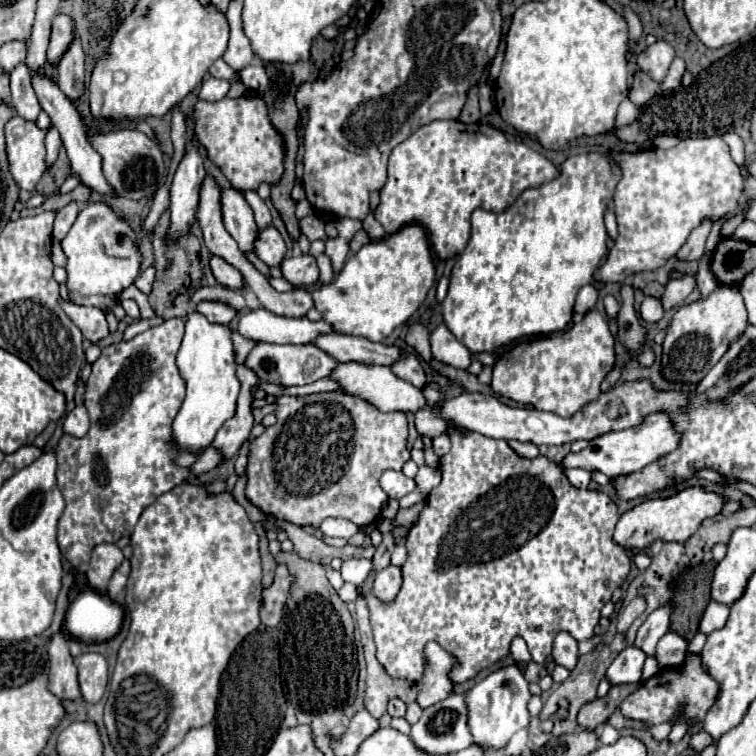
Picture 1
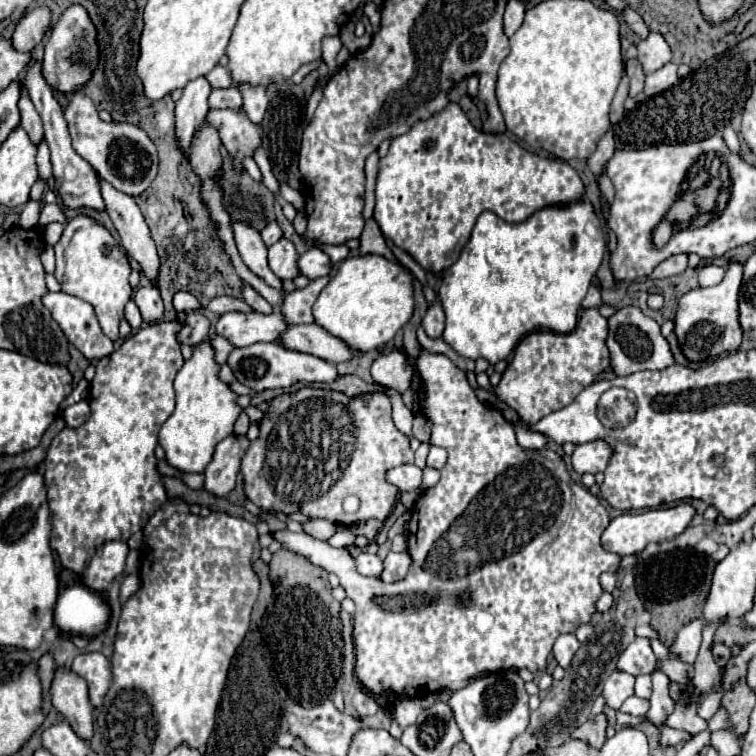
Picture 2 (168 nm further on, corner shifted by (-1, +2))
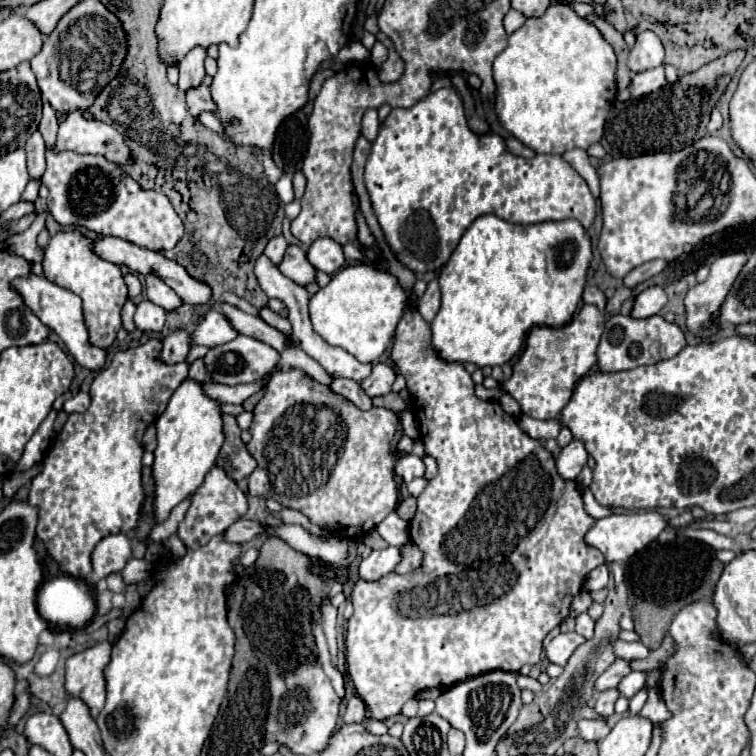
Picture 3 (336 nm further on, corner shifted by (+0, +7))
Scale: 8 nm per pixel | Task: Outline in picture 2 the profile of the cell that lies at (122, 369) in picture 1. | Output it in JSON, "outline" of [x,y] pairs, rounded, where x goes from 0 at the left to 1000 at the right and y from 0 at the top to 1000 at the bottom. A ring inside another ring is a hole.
{"outline":[[[205,427],[205,430],[194,430],[192,435],[187,435],[184,440],[179,440],[176,446],[171,446],[155,464],[149,464],[144,472],[136,472],[134,478],[128,478],[128,493],[120,504],[120,525],[118,525],[118,536],[120,536],[120,552],[102,567],[97,565],[86,565],[67,586],[62,604],[60,604],[60,644],[62,644],[62,663],[65,663],[65,673],[67,673],[67,726],[75,729],[78,742],[86,753],[97,755],[97,758],[110,758],[118,747],[118,737],[126,731],[126,726],[131,721],[136,721],[139,716],[168,716],[176,705],[187,702],[192,697],[192,692],[202,684],[202,679],[208,673],[213,673],[221,663],[216,639],[213,639],[213,628],[208,623],[208,607],[205,607],[205,589],[208,589],[208,573],[213,567],[213,562],[218,560],[218,552],[224,552],[224,546],[229,546],[229,530],[231,530],[231,515],[229,515],[229,501],[234,496],[234,491],[242,485],[245,475],[237,464],[234,456],[234,435],[237,427]]]}

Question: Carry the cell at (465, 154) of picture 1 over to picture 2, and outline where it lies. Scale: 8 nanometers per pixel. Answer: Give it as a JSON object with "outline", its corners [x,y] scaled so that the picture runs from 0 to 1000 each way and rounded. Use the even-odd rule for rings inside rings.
{"outline":[[[594,136],[586,147],[522,181],[515,200],[501,213],[499,247],[496,247],[496,292],[509,313],[528,329],[538,332],[562,358],[581,361],[604,345],[610,329],[623,313],[623,303],[639,279],[652,279],[671,295],[689,295],[705,282],[726,271],[755,271],[774,261],[769,234],[750,216],[737,216],[708,202],[694,200],[671,179],[652,179],[631,173],[604,136]]]}

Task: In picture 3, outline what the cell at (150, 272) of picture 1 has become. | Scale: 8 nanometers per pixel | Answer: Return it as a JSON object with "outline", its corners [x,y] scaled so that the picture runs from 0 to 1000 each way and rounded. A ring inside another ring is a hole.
{"outline":[[[188,397],[180,405],[180,415],[177,415],[177,426],[183,437],[193,437],[193,439],[209,439],[217,426],[220,426],[220,413],[217,407],[212,407],[209,402],[201,402],[198,397]]]}

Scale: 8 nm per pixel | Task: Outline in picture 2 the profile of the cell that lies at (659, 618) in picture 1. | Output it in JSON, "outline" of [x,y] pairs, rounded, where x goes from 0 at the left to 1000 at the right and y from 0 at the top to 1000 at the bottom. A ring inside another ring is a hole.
{"outline":[[[840,845],[819,869],[816,885],[824,890],[832,890],[837,896],[861,890],[866,882],[866,866],[858,856],[858,845]]]}

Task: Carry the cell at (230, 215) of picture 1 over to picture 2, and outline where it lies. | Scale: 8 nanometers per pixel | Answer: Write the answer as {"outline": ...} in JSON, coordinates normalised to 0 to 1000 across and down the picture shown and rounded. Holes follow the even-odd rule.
{"outline":[[[308,298],[308,308],[311,308],[313,332],[316,332],[321,348],[329,353],[329,358],[335,364],[345,366],[356,380],[372,385],[374,372],[353,351],[353,327],[345,319],[345,311],[335,308],[335,303],[329,303],[329,298]]]}

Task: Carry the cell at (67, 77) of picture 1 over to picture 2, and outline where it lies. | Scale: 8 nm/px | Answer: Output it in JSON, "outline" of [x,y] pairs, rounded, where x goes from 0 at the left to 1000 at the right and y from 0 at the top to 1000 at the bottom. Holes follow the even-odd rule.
{"outline":[[[107,120],[94,128],[86,144],[86,160],[91,165],[97,197],[112,213],[118,213],[126,221],[126,226],[139,239],[144,239],[155,253],[168,258],[184,258],[200,245],[202,234],[208,231],[210,208],[202,187],[197,187],[189,171],[181,171],[179,165],[165,165],[165,163],[134,160],[123,134],[118,134],[118,128],[112,128]]]}

